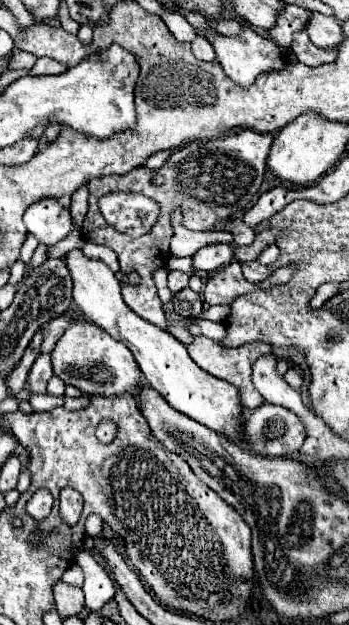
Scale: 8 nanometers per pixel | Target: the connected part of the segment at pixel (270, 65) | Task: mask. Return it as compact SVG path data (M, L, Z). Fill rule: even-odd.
M238 20L238 22L242 24L242 30L238 36L208 36L208 42L214 46L216 60L222 64L226 76L230 76L242 88L248 88L258 74L280 70L286 62L284 62L282 48L278 48L272 40L256 34L244 20Z

